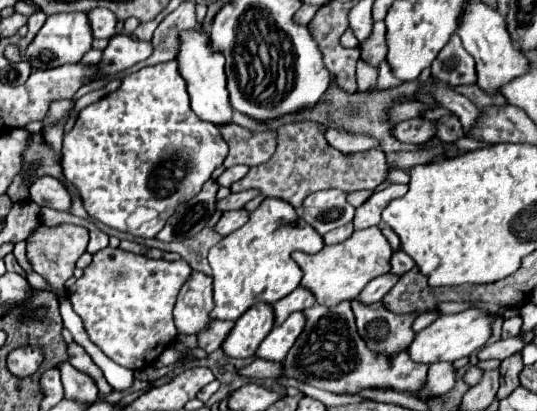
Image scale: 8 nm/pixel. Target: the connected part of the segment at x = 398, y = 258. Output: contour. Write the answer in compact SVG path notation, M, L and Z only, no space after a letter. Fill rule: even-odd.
M399 250L399 252L395 252L393 254L393 258L391 258L391 274L395 274L395 276L403 276L405 272L409 272L413 268L413 258L409 258L403 250Z

